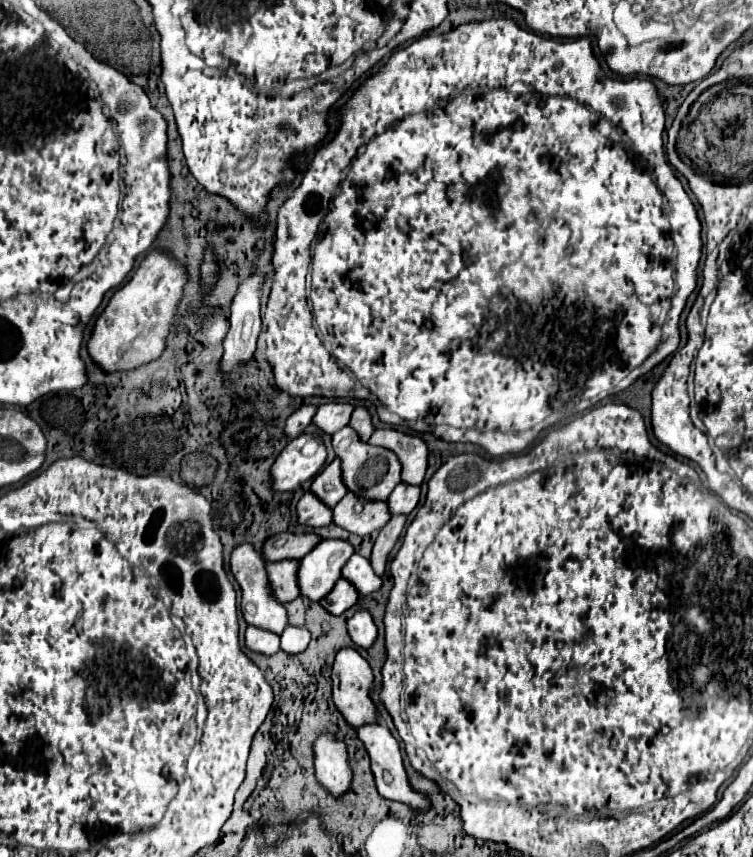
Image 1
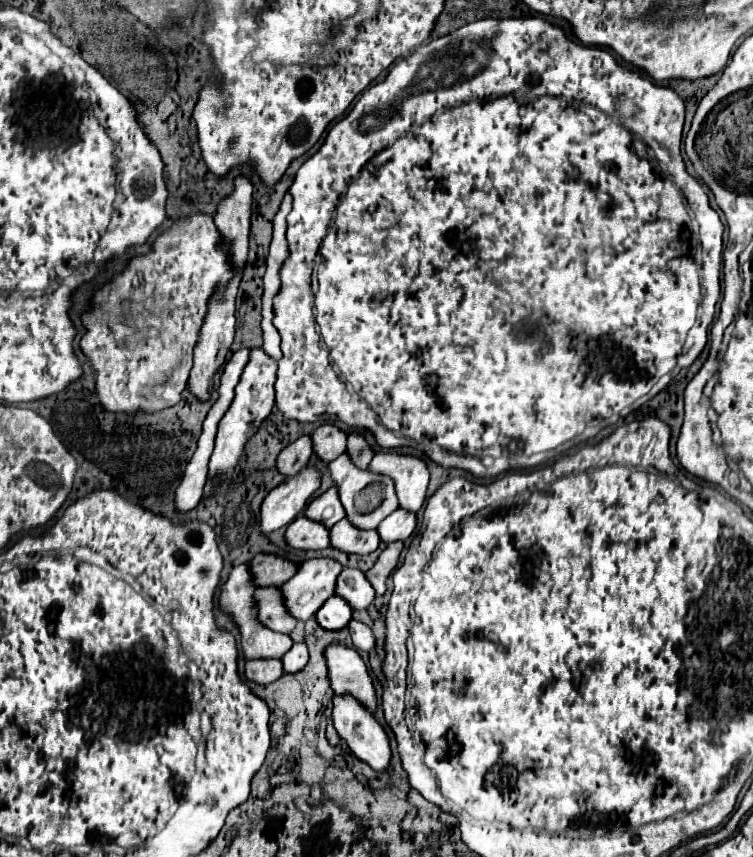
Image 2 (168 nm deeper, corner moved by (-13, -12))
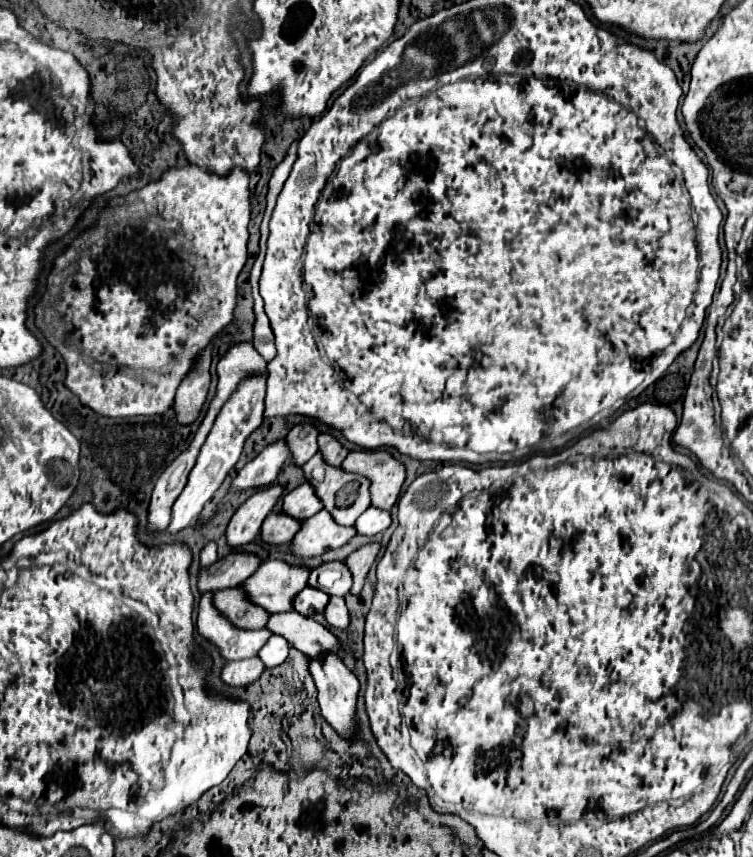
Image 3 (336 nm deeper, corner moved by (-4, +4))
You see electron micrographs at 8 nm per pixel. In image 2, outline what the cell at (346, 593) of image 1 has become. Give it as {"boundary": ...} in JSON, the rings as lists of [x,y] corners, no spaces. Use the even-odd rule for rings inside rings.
{"boundary":[[[338,596],[326,600],[326,604],[322,604],[322,608],[316,614],[316,622],[324,630],[342,630],[346,628],[350,618],[352,618],[352,608],[346,604],[346,600]]]}

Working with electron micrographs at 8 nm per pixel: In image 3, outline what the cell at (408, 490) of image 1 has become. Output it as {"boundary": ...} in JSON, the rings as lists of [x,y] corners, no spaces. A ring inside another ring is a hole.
{"boundary":[[[369,506],[367,512],[363,512],[361,518],[355,522],[357,532],[365,536],[375,536],[387,530],[389,526],[391,526],[391,512],[383,508],[375,508],[375,506]]]}

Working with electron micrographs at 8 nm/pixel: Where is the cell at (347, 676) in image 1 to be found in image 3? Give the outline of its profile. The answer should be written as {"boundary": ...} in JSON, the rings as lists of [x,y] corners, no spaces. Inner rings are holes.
{"boundary":[[[281,612],[271,614],[267,628],[273,634],[285,636],[291,646],[307,654],[309,658],[321,658],[327,652],[335,652],[339,658],[343,654],[341,640],[323,624],[315,622],[313,618],[305,618],[299,612]]]}

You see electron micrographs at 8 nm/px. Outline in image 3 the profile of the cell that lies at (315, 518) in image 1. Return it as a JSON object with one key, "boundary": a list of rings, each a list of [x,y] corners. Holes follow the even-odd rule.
{"boundary":[[[271,512],[263,526],[261,526],[261,538],[269,544],[285,544],[285,542],[291,542],[293,536],[301,530],[301,520],[285,514],[285,512]]]}

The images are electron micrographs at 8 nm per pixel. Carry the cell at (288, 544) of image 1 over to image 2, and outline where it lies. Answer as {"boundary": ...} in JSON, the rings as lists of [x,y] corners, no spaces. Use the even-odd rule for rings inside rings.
{"boundary":[[[258,554],[248,564],[250,574],[254,576],[254,586],[282,586],[296,572],[296,564],[282,560],[274,554]]]}

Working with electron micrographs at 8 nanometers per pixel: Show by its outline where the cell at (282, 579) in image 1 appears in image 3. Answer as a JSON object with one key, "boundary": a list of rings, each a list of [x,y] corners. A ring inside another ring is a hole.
{"boundary":[[[241,586],[217,590],[213,602],[225,612],[225,616],[229,616],[229,620],[233,620],[233,624],[237,624],[237,628],[265,628],[271,616],[265,608],[253,604]]]}

